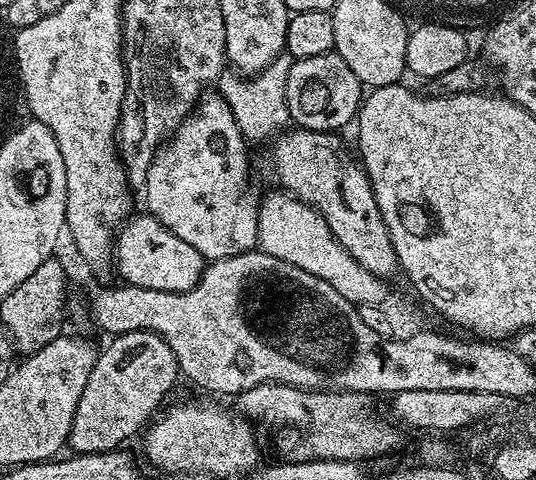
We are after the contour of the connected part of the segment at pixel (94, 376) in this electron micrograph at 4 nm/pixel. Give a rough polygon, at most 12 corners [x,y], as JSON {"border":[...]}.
{"border":[[157,333],[100,350],[69,447],[122,448],[181,379]]}

